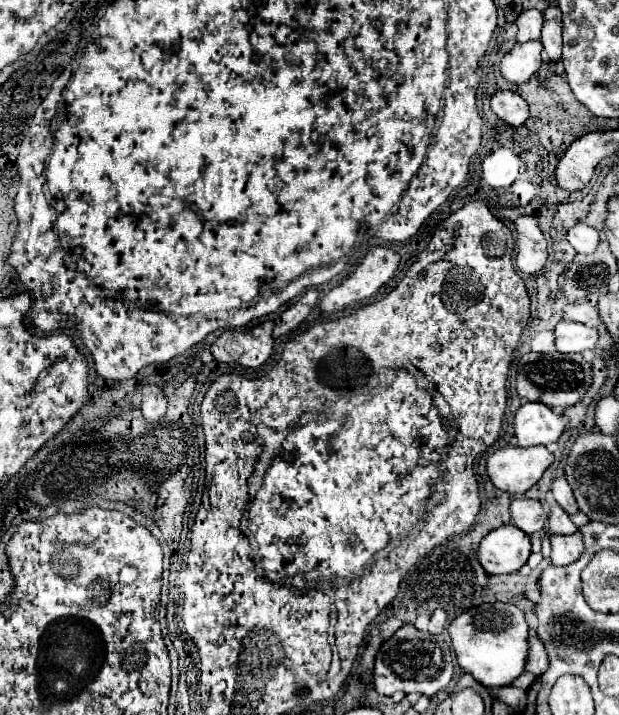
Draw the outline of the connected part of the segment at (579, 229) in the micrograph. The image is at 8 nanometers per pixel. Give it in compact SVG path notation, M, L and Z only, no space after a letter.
M577 224L567 232L567 240L579 254L593 254L601 236L599 230L585 224Z

